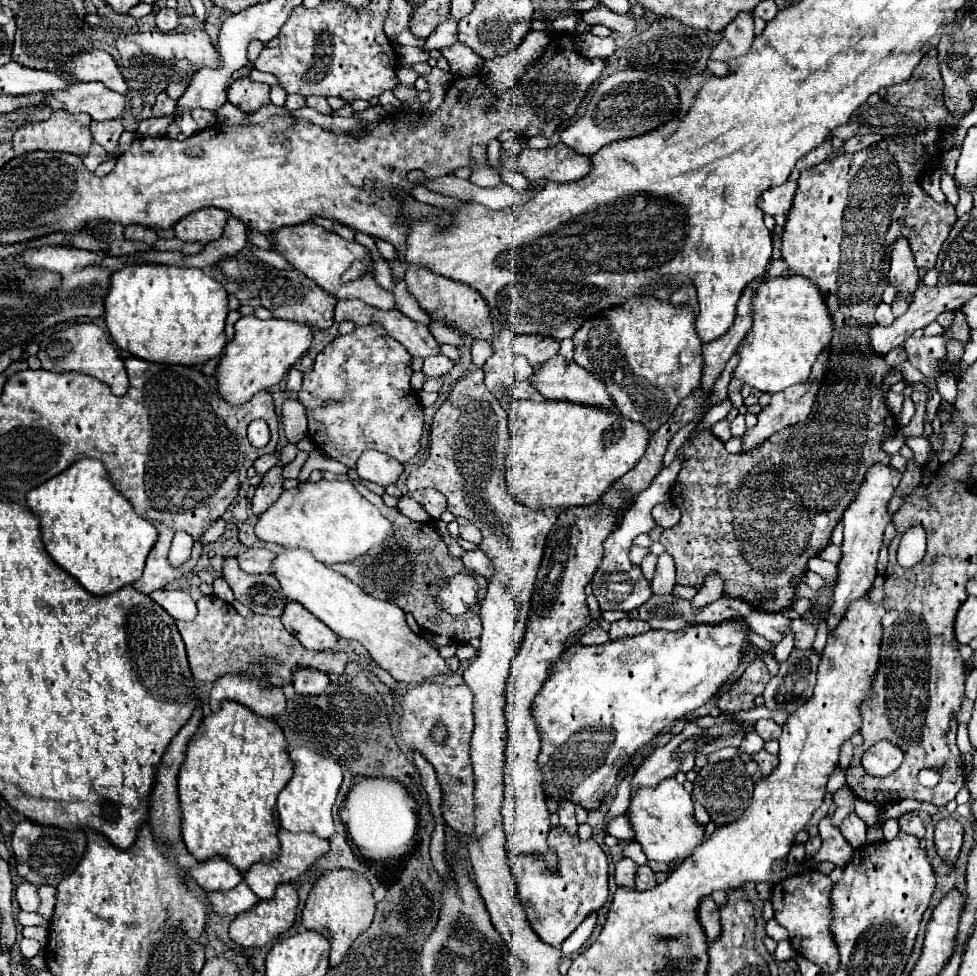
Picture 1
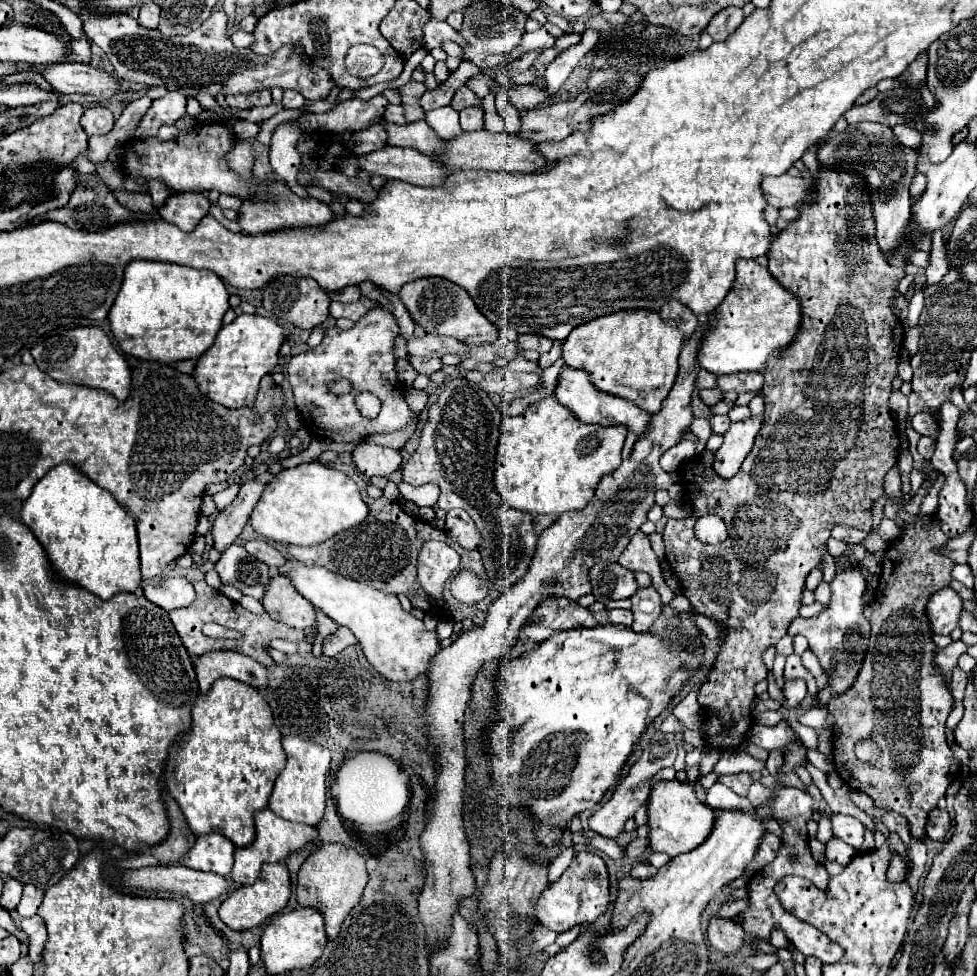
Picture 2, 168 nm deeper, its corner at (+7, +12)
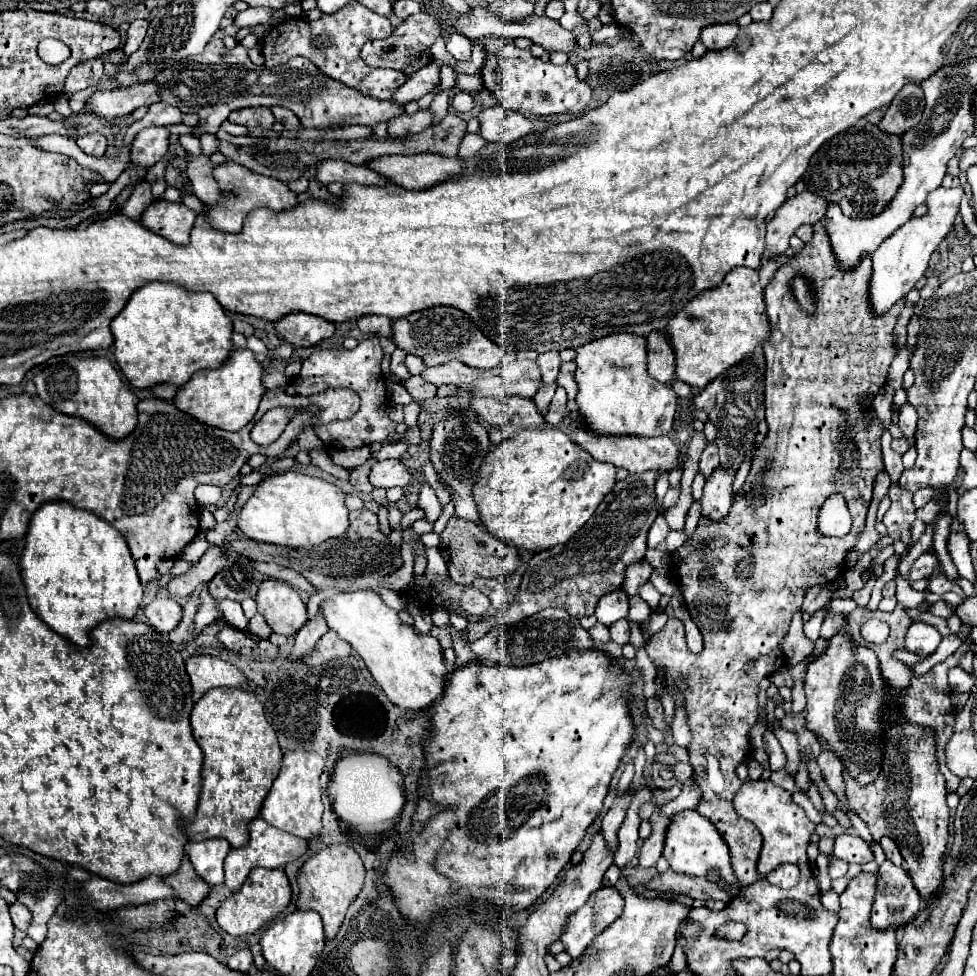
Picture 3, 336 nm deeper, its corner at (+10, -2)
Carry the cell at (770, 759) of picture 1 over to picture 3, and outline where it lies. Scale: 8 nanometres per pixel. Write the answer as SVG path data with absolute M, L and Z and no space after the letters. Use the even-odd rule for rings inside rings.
M774 770L772 776L770 776L770 780L772 780L776 786L780 786L780 788L784 788L784 790L788 790L788 792L796 792L796 790L798 790L796 784L794 784L794 778L792 778L786 770Z

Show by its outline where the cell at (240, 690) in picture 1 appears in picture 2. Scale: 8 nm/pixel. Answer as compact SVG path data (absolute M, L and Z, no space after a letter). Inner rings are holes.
M213 650L197 658L195 672L199 680L199 690L205 694L217 678L235 678L249 686L261 688L267 684L267 670L251 656L235 650Z

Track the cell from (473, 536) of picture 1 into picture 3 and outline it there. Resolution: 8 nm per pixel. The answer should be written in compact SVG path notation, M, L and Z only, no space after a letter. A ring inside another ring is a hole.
M450 518L448 526L444 528L444 532L440 534L440 554L448 564L448 574L450 578L460 584L464 588L462 598L460 598L460 608L470 614L470 616L480 616L480 592L474 590L472 582L476 576L484 576L484 578L498 578L504 580L508 578L520 564L520 558L516 554L516 546L506 544L502 540L498 540L496 536L488 534L486 530L482 530L480 526L472 524L472 522L464 522L458 518Z

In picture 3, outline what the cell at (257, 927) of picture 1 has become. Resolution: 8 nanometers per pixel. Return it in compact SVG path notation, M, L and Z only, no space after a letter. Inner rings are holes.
M254 868L248 880L244 882L244 886L238 892L234 892L228 900L224 900L222 906L216 910L216 922L230 936L246 936L260 930L264 924L268 924L278 914L282 914L290 904L290 898L292 898L292 890L282 870Z

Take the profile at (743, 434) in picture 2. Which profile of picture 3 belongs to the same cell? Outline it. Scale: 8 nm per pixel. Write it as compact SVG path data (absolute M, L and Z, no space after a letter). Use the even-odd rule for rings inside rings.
M718 466L710 478L706 480L704 486L704 496L702 496L702 516L710 518L710 520L720 520L728 514L730 510L730 490L732 490L732 482L734 482L734 474L726 472L724 466Z

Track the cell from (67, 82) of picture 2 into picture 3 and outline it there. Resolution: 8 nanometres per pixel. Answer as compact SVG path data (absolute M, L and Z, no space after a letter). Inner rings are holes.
M136 84L136 86L130 86L130 88L96 90L86 100L86 106L98 118L114 120L118 116L134 112L140 106L150 106L154 102L160 102L160 96L156 94L156 86L152 86L152 84Z

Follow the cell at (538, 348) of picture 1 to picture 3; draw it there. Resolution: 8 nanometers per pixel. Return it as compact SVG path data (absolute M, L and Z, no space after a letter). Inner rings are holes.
M544 352L538 356L536 360L540 374L542 374L542 382L544 384L554 384L556 376L558 376L558 368L560 368L560 358L558 352Z

